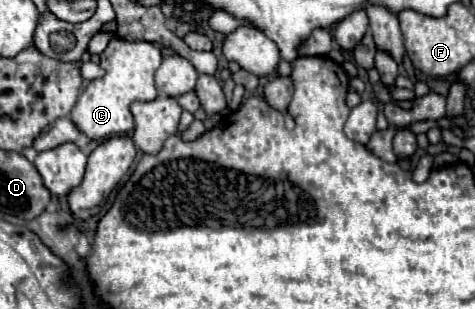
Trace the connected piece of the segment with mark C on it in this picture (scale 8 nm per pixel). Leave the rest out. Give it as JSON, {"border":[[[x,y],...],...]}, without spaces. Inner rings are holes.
{"border":[[[112,38],[106,50],[100,54],[100,68],[104,70],[102,78],[92,80],[78,102],[70,112],[70,120],[78,126],[82,134],[90,140],[102,140],[116,134],[126,134],[134,126],[134,118],[130,114],[130,104],[134,100],[148,102],[156,98],[154,72],[162,64],[160,46],[154,42],[124,42],[122,38]]]}

